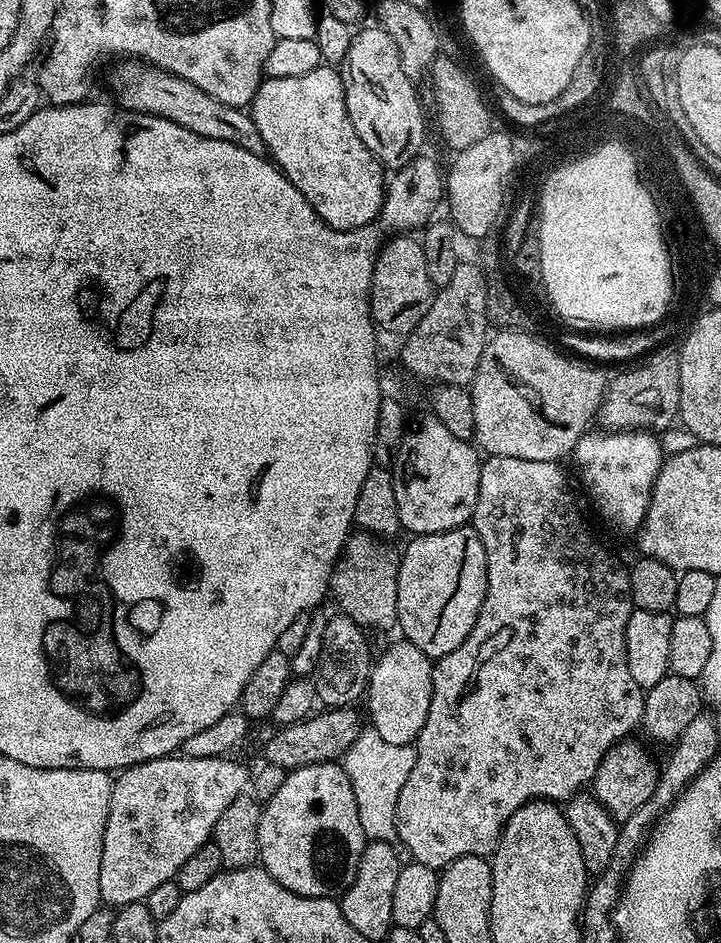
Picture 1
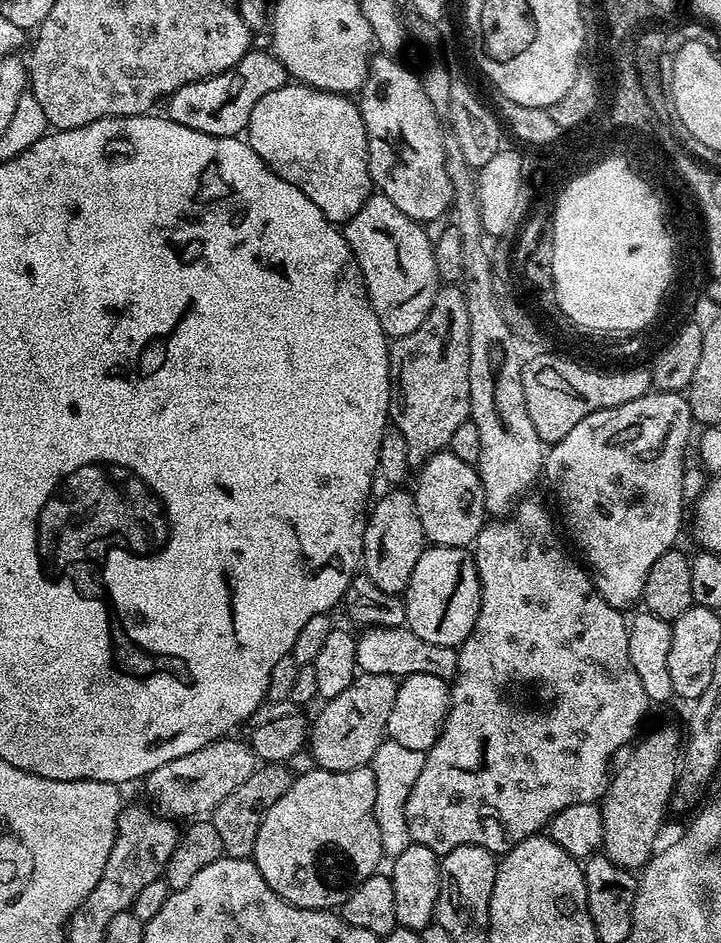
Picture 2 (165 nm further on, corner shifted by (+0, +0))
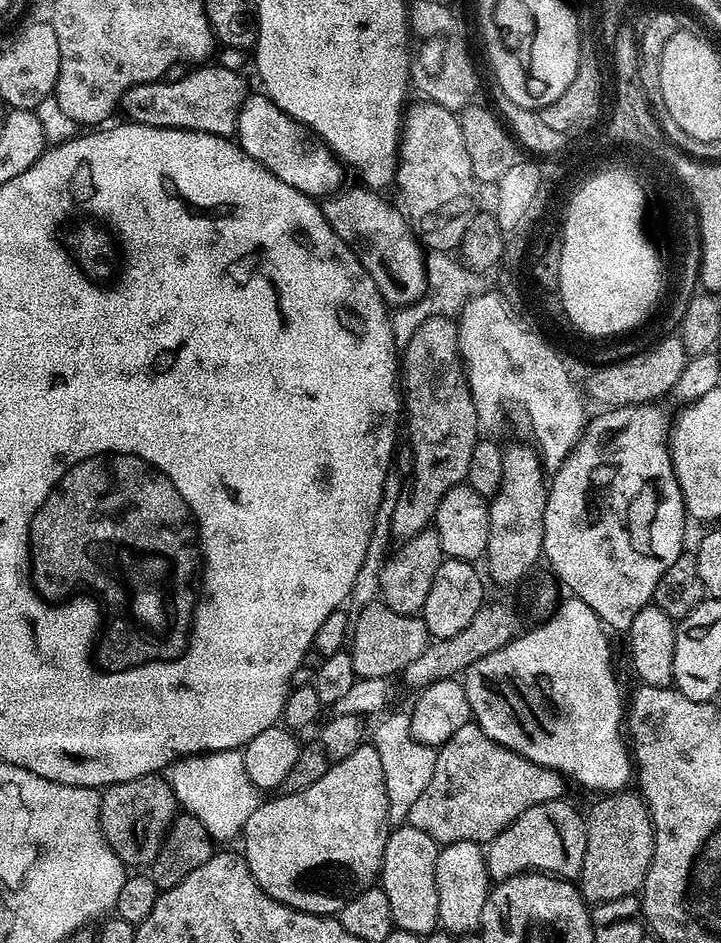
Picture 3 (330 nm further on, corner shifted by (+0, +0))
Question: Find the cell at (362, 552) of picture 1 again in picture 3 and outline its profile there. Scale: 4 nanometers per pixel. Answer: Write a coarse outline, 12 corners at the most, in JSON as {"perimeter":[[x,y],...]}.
{"perimeter":[[366,605],[350,628],[357,677],[399,677],[427,650],[419,615]]}

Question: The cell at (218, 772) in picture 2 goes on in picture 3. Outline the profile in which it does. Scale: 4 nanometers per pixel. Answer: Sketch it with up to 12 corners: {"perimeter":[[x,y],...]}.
{"perimeter":[[160,774],[109,784],[100,828],[125,866],[151,865],[177,815]]}

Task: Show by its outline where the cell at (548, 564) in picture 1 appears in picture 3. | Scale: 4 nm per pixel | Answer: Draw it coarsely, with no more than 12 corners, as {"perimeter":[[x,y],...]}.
{"perimeter":[[470,722],[439,745],[407,823],[493,840],[565,777]]}

